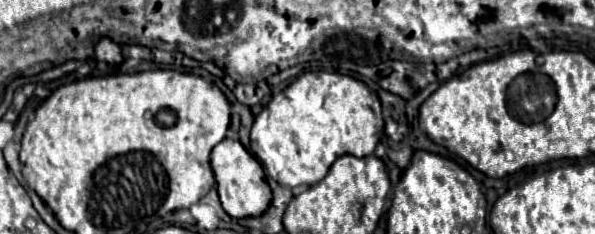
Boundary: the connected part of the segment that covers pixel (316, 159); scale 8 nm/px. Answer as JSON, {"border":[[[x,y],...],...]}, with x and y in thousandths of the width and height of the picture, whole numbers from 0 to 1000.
{"border":[[[516,303],[508,325],[501,325],[481,385],[474,385],[454,427],[447,564],[437,581],[420,573],[424,598],[420,641],[440,692],[449,752],[461,761],[471,795],[494,803],[501,786],[538,778],[551,744],[561,684],[578,658],[592,658],[598,675],[622,667],[644,573],[645,513],[639,423],[612,350],[568,308]]]}

